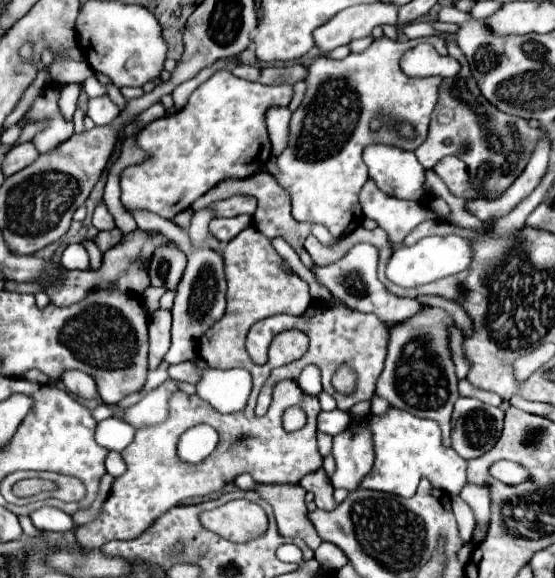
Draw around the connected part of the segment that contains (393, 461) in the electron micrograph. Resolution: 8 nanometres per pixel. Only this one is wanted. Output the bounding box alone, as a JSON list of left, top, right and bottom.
[359,408,467,498]

